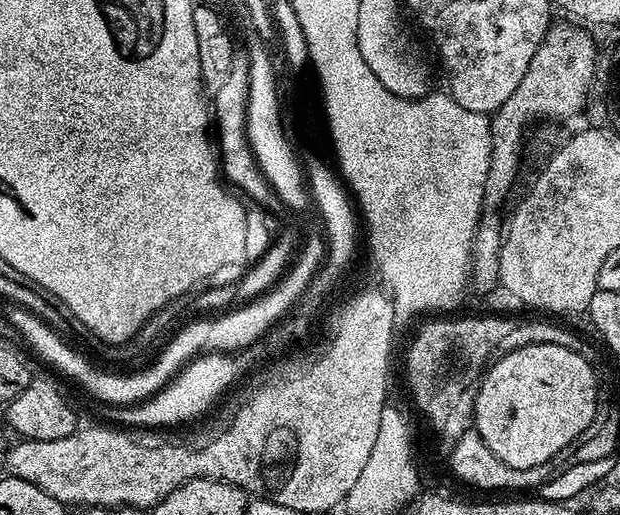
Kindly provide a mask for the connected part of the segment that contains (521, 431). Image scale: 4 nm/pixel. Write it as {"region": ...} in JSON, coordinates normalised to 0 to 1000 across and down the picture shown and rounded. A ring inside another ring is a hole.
{"region":[[[882,666],[834,672],[811,695],[797,697],[768,761],[765,835],[827,909],[879,901],[960,814],[966,750],[947,701],[918,676]]]}

